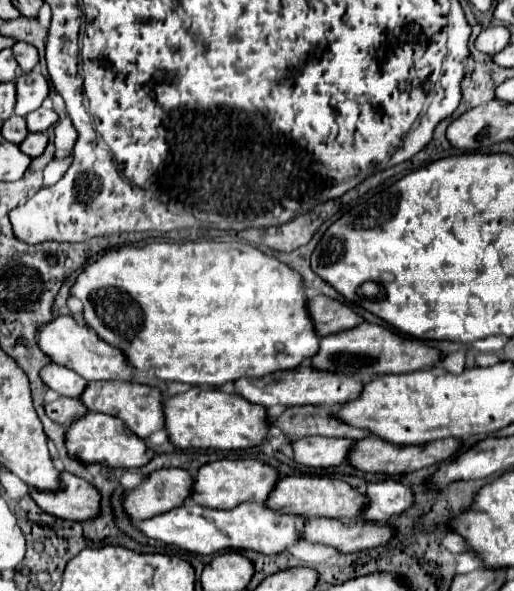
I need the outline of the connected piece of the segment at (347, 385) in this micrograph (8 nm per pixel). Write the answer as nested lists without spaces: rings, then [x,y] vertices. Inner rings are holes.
[[[301,364],[297,368],[279,370],[263,378],[239,378],[235,382],[235,392],[245,400],[253,404],[261,404],[265,408],[271,408],[275,404],[281,406],[313,404],[313,406],[335,408],[339,406],[339,402],[345,402],[345,398],[355,398],[355,394],[359,394],[359,386],[363,384],[347,374],[319,374],[317,370],[311,370],[309,364]]]

